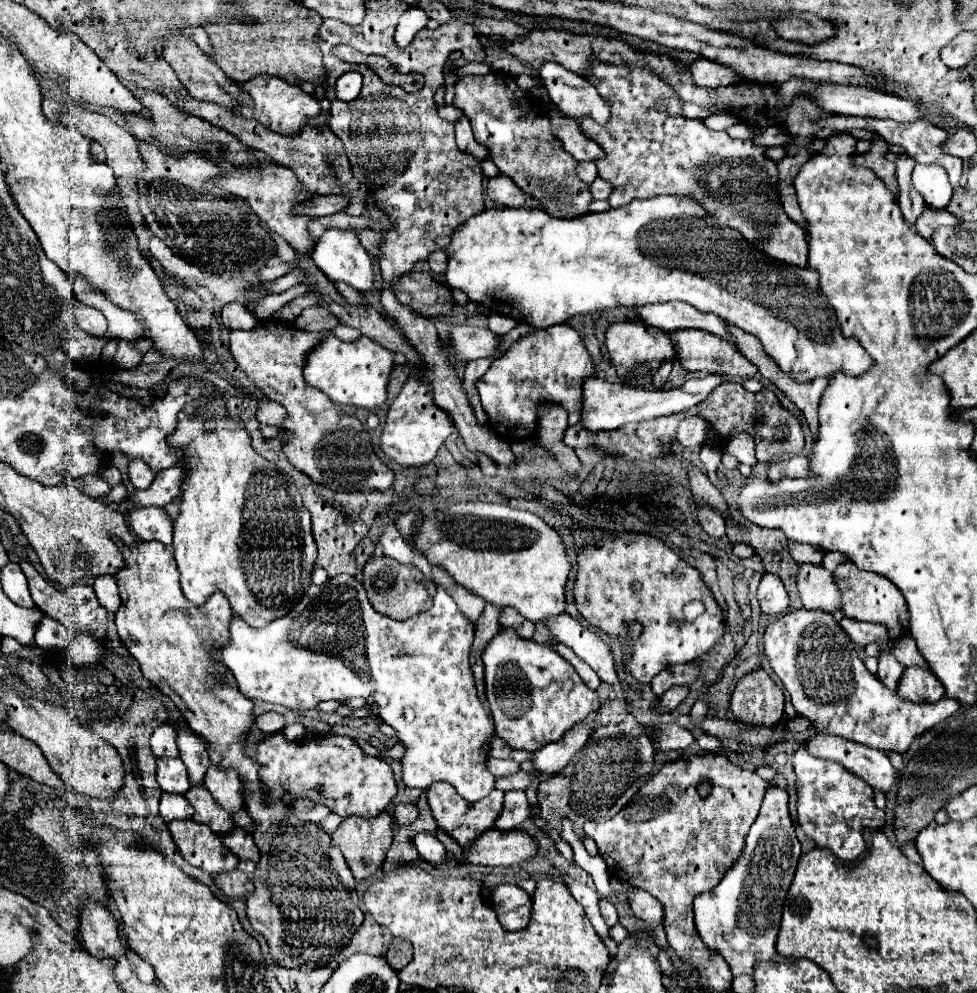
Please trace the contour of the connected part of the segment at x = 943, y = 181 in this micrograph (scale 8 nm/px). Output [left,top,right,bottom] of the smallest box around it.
[913,164,953,209]

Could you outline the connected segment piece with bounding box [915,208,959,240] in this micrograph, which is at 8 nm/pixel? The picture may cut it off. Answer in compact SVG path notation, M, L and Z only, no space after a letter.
M925 208L923 214L919 216L915 228L917 228L917 232L925 240L931 240L935 228L939 228L939 226L955 226L955 224L959 224L959 218L957 216L951 216L951 212L947 212L947 210L939 210L937 212L937 210Z

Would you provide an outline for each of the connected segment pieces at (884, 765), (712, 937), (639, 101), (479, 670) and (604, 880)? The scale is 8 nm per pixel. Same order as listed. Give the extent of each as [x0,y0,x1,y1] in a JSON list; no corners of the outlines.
[[803,734,897,792],[693,786,801,976],[583,64,807,266],[471,604,499,708],[569,844,627,902]]

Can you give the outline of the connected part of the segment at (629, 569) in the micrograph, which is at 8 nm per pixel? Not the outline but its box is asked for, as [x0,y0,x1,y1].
[575,534,723,684]

